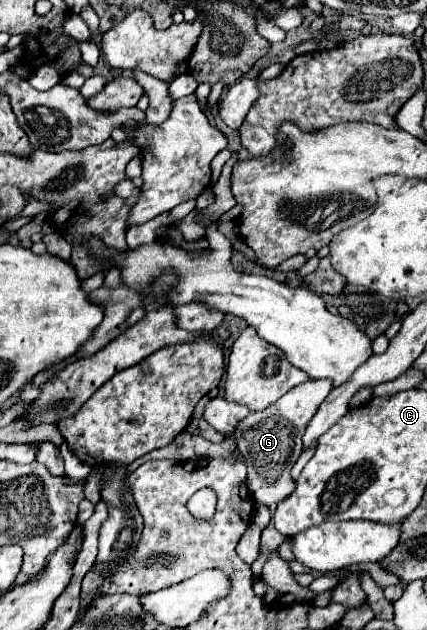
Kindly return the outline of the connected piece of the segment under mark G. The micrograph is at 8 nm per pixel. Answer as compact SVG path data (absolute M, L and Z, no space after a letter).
M310 379L300 386L294 386L294 390L286 392L278 402L274 402L266 410L248 414L234 428L236 448L242 454L248 468L246 486L256 502L274 510L278 502L282 502L284 498L290 496L290 492L294 492L296 482L292 480L290 470L302 454L302 434L310 418L316 414L318 406L330 394L330 390L332 390L330 379Z

